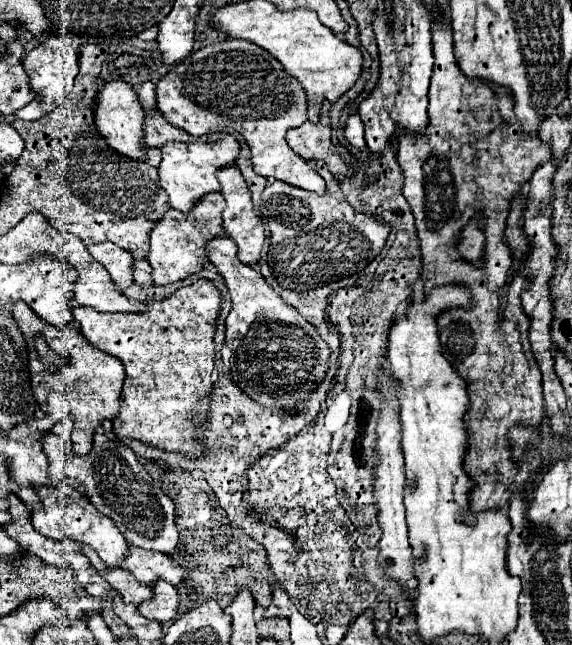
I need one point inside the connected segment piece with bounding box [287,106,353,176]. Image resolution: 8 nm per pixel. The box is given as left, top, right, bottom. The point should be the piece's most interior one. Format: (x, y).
(311, 141)

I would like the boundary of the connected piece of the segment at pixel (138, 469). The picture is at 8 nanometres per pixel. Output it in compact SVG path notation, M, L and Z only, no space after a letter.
M53 430L43 434L43 452L53 468L53 478L77 480L83 486L89 502L95 504L99 512L115 520L119 532L129 544L163 554L175 552L179 544L179 532L175 528L175 504L147 474L135 454L131 454L131 448L127 448L121 440L113 440L103 432L97 432L93 438L93 448L87 456L67 456L59 448L59 440L63 438L57 438Z

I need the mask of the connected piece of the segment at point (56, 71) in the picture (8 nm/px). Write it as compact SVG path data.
M69 34L47 36L37 48L27 52L27 56L23 58L23 68L25 68L27 76L29 76L29 88L37 96L35 96L35 100L31 100L29 104L17 110L15 117L27 121L39 120L41 116L55 110L67 98L67 94L73 88L73 80L75 80L75 76L79 72L77 70L77 52L71 46Z

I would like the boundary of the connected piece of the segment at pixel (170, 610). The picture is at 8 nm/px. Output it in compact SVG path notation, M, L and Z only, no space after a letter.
M155 582L155 586L151 586L151 590L155 590L155 596L143 604L139 604L139 612L151 620L159 620L159 622L169 622L175 618L177 608L179 608L179 596L173 584L169 582Z

